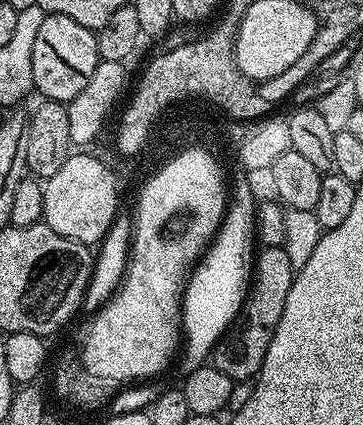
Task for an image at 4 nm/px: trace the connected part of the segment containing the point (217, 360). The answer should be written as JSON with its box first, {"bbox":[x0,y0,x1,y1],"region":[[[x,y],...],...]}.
{"bbox":[211,246,294,382],"region":[[[266,246],[256,251],[245,303],[228,330],[214,344],[211,355],[212,366],[219,368],[219,372],[234,382],[256,379],[263,368],[263,356],[267,356],[267,348],[271,348],[271,336],[275,336],[275,328],[279,328],[279,316],[283,316],[294,273],[291,256],[287,256],[284,246]]]}

